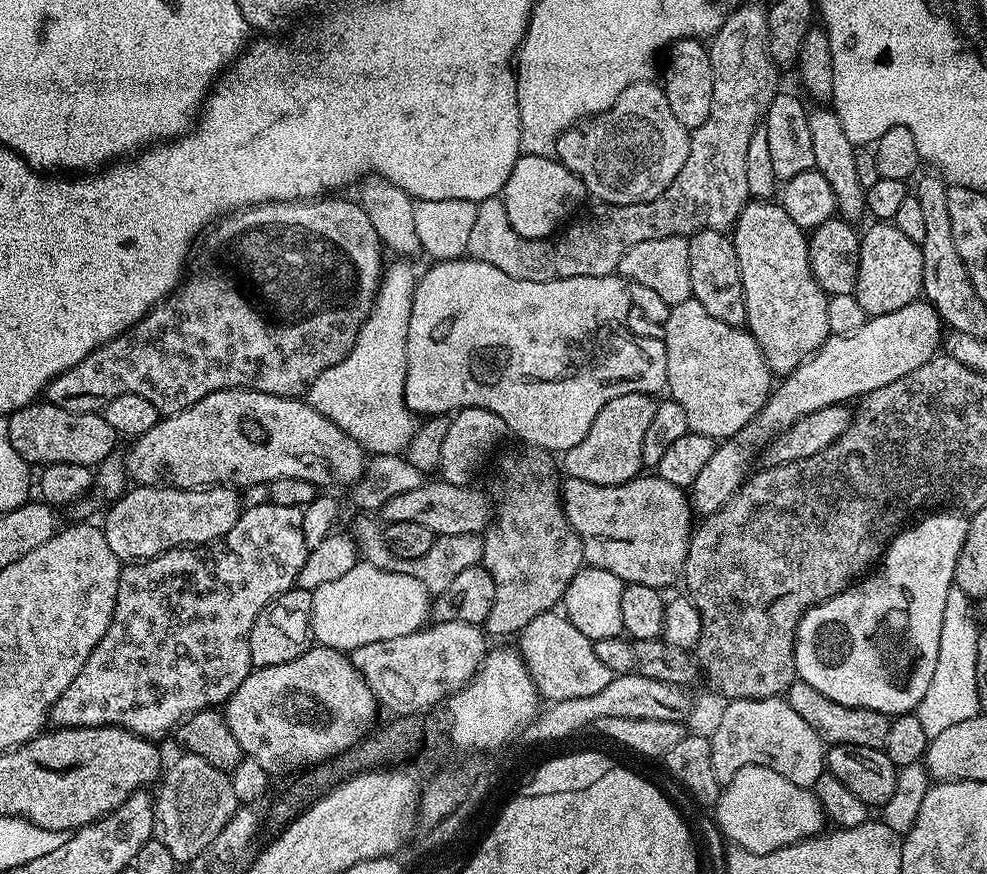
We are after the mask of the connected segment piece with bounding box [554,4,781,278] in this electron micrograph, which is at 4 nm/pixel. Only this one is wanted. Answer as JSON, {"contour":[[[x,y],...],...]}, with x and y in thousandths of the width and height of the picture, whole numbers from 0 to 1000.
{"contour":[[[754,5],[751,9],[744,10],[739,18],[737,15],[730,22],[725,40],[720,42],[716,57],[719,62],[719,80],[723,80],[723,113],[719,116],[719,135],[715,135],[711,144],[700,148],[697,180],[695,185],[691,185],[691,195],[687,195],[683,208],[679,208],[679,213],[675,213],[675,217],[671,217],[667,227],[645,233],[605,232],[601,243],[593,241],[587,249],[581,251],[561,275],[564,317],[619,316],[627,308],[630,291],[634,291],[638,281],[646,281],[646,277],[659,277],[680,270],[696,272],[702,265],[710,265],[712,261],[728,265],[738,265],[745,261],[748,245],[752,245],[760,228],[756,213],[756,170],[760,167],[760,158],[768,149],[774,129],[778,127],[780,117],[791,100],[791,84],[778,61],[777,13],[766,5]]]}

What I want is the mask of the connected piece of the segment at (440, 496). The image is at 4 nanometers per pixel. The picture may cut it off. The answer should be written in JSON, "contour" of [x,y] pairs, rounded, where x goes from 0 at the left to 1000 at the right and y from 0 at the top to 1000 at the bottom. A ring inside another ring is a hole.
{"contour":[[[447,547],[438,548],[426,554],[419,561],[411,561],[411,565],[403,565],[400,570],[395,570],[395,574],[391,574],[383,582],[384,594],[389,600],[425,597],[428,602],[432,602],[432,606],[438,609],[439,614],[456,611],[481,613],[489,610],[501,589],[495,569],[491,564],[490,569],[484,559],[480,558],[481,556],[458,555]]]}

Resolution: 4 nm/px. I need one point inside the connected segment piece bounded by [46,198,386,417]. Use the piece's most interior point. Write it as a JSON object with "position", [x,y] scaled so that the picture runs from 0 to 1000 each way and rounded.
{"position":[282,334]}

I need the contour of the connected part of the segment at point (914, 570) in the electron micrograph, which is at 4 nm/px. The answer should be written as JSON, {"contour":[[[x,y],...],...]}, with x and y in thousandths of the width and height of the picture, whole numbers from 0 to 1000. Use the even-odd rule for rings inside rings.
{"contour":[[[948,584],[932,594],[921,598],[903,618],[900,622],[900,630],[896,633],[887,653],[860,668],[855,676],[845,680],[840,686],[826,691],[824,696],[817,698],[817,703],[809,712],[806,738],[804,739],[804,757],[809,777],[825,785],[825,789],[830,789],[832,794],[837,794],[837,799],[842,799],[845,803],[853,803],[853,808],[890,812],[901,822],[919,819],[927,816],[928,809],[934,803],[946,776],[946,762],[950,759],[950,730],[954,730],[954,707],[958,703],[958,684],[967,670],[968,648],[976,621],[979,620],[982,592],[968,584]]]}

